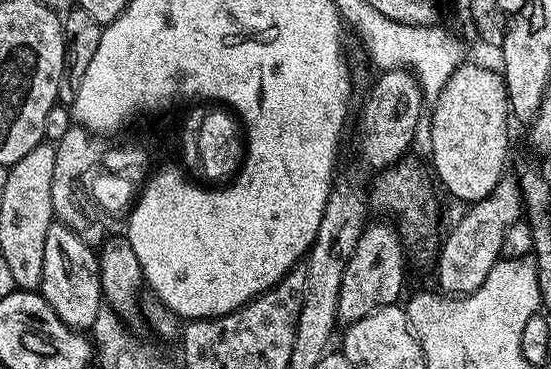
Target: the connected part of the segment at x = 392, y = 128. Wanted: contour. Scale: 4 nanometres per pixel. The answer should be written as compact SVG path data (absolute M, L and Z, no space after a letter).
M386 70L379 77L360 110L360 127L356 130L356 150L360 153L360 162L369 166L372 172L393 166L409 153L416 141L416 129L422 120L420 109L426 106L424 93L410 71Z

